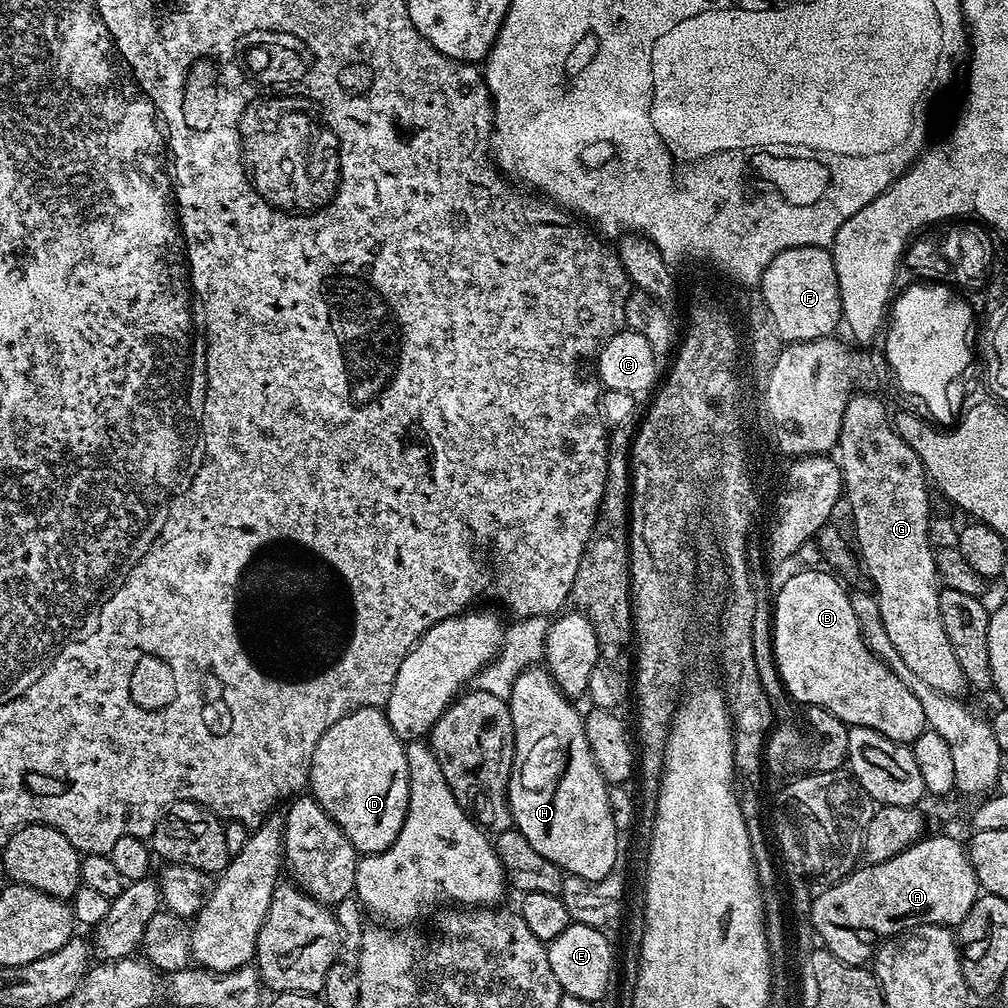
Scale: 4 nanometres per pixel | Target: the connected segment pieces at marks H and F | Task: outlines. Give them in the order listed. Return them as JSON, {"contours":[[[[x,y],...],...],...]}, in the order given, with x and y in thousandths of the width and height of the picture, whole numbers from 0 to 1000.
{"contours":[[[[540,661],[523,663],[510,677],[508,688],[503,695],[506,712],[510,716],[510,752],[508,753],[508,767],[504,773],[504,803],[508,806],[508,816],[512,824],[520,828],[522,835],[526,835],[526,839],[530,839],[530,843],[534,843],[534,847],[538,847],[538,851],[546,851],[546,855],[553,857],[556,864],[564,869],[572,869],[582,873],[596,873],[608,868],[610,861],[607,860],[611,857],[613,826],[609,819],[609,812],[605,812],[604,779],[600,778],[597,768],[589,756],[589,748],[585,748],[585,736],[581,736],[581,724],[579,723],[579,711],[576,703],[573,704],[567,699],[570,697],[560,689],[558,684],[544,668],[543,662]]],[[[788,244],[772,250],[768,260],[764,260],[764,264],[760,264],[760,268],[754,273],[752,289],[754,289],[753,297],[758,298],[764,308],[764,315],[768,315],[768,323],[772,327],[775,338],[791,341],[819,335],[828,330],[829,324],[834,324],[837,309],[833,299],[833,281],[821,246]]]]}

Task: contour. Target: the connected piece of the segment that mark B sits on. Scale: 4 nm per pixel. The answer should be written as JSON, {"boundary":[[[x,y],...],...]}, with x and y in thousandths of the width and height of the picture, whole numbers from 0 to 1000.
{"boundary":[[[813,563],[791,566],[771,585],[770,591],[768,587],[766,605],[766,648],[770,650],[770,660],[783,691],[797,700],[817,702],[836,718],[871,724],[871,728],[887,736],[904,740],[919,724],[915,696],[911,696],[899,677],[895,677],[895,673],[891,673],[891,669],[887,669],[880,658],[859,641],[842,584],[837,584],[825,572],[828,570],[824,566]]]}

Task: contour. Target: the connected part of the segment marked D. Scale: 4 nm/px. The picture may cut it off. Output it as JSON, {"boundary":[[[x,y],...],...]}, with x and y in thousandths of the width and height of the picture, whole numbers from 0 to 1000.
{"boundary":[[[380,701],[356,702],[325,719],[323,728],[319,728],[310,746],[306,782],[319,804],[323,804],[339,827],[343,827],[354,846],[381,845],[392,835],[405,807],[405,753],[402,735],[391,728],[391,720],[387,720],[384,705]]]}

